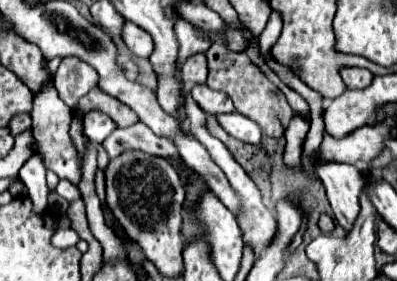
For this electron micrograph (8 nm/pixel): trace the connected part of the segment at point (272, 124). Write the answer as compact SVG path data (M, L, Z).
M212 43L212 47L206 51L206 59L208 59L208 81L206 81L208 87L230 95L236 109L254 123L258 123L264 135L270 137L284 135L292 119L292 107L288 105L284 93L268 79L268 75L256 63L252 63L248 55L230 53L224 49L222 43Z

